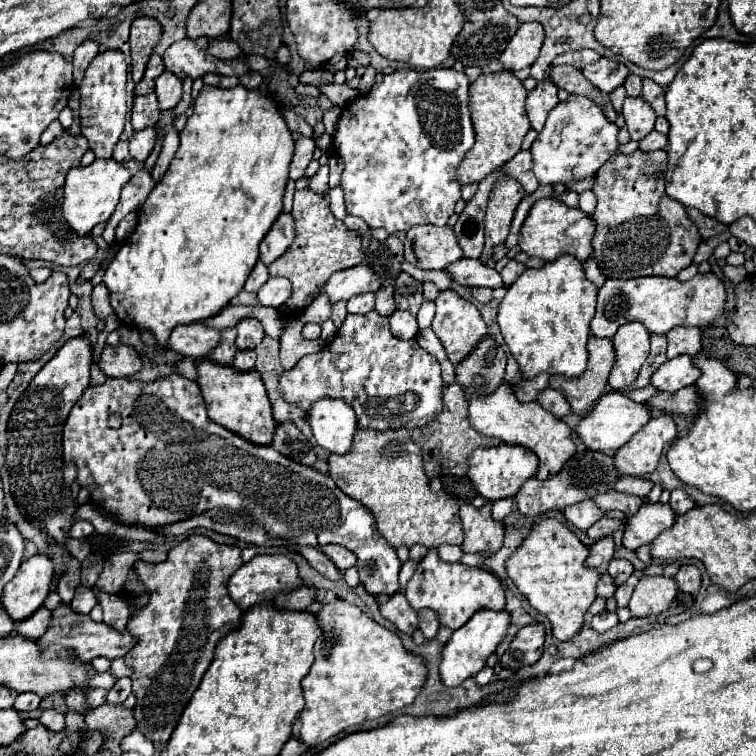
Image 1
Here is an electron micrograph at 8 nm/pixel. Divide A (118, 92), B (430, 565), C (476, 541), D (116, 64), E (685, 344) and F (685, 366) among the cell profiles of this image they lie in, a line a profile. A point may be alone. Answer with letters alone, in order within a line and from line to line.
A D
B
C
E
F

